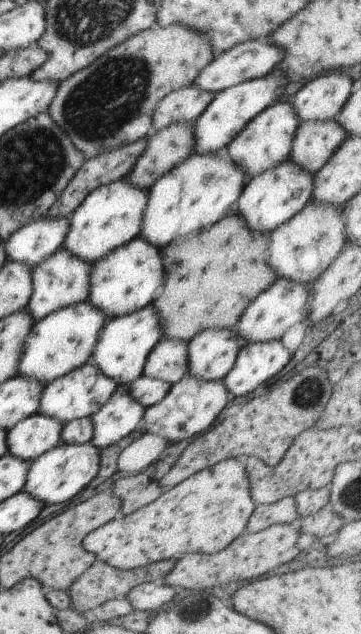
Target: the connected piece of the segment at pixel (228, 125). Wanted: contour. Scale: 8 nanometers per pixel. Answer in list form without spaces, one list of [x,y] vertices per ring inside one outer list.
[[[273,70],[262,77],[246,80],[219,91],[203,111],[203,114],[195,121],[196,148],[194,152],[209,154],[225,152],[228,144],[235,140],[235,137],[255,116],[279,100],[279,96],[283,93],[281,88],[287,83],[285,76]]]

